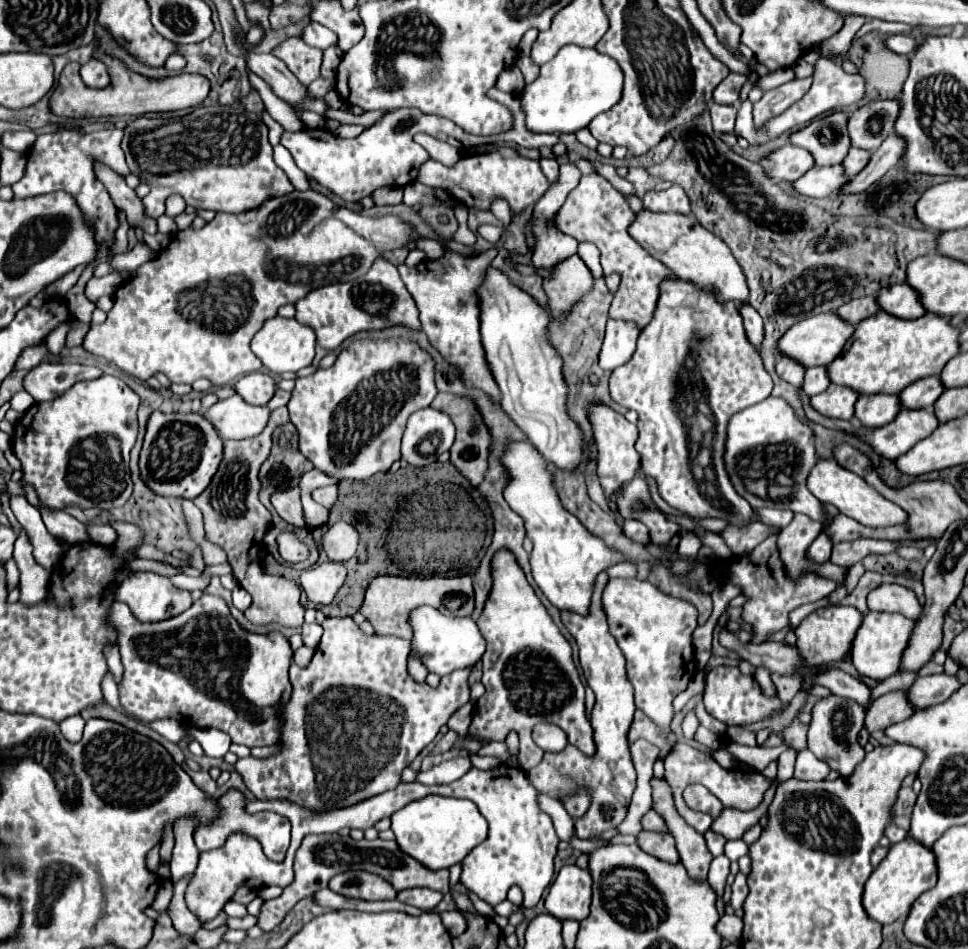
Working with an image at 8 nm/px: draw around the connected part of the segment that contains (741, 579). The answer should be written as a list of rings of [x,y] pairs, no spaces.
[[[768,536],[764,542],[760,542],[750,554],[742,554],[732,560],[716,560],[712,564],[712,574],[720,576],[720,580],[730,582],[742,590],[742,596],[746,596],[746,604],[742,606],[742,620],[752,626],[752,644],[766,642],[772,634],[776,634],[782,628],[790,626],[788,614],[808,602],[816,602],[830,592],[834,592],[836,584],[818,572],[804,570],[798,578],[790,578],[784,562],[780,558],[780,548],[776,536]]]

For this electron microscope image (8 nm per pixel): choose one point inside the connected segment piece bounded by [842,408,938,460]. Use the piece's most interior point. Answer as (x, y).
(910, 426)

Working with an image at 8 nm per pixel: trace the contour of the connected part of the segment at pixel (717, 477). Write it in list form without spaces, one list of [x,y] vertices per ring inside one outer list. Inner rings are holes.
[[[682,278],[662,280],[654,318],[642,328],[634,356],[610,376],[612,398],[638,412],[636,450],[642,458],[642,470],[658,482],[664,502],[698,520],[722,518],[734,526],[746,526],[752,508],[736,494],[722,466],[726,424],[732,414],[766,400],[770,392],[772,378],[764,370],[758,350],[746,340],[736,304],[720,302],[712,290],[708,292],[708,288],[698,288]],[[690,354],[696,358],[698,374],[690,374],[688,380],[704,380],[714,420],[712,436],[688,436],[676,408],[680,368]]]

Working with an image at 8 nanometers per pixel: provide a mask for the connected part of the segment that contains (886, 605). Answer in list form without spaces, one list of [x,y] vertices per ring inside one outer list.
[[[880,584],[868,594],[868,610],[874,612],[902,612],[908,618],[918,620],[924,614],[916,594],[900,584]]]

